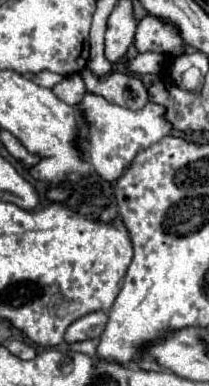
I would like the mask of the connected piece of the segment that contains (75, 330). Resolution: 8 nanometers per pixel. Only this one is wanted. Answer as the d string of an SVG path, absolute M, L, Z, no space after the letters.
M89 312L89 314L81 316L79 320L75 320L67 328L65 342L75 344L75 342L99 338L103 334L103 330L105 330L105 324L107 324L107 316L103 312Z

